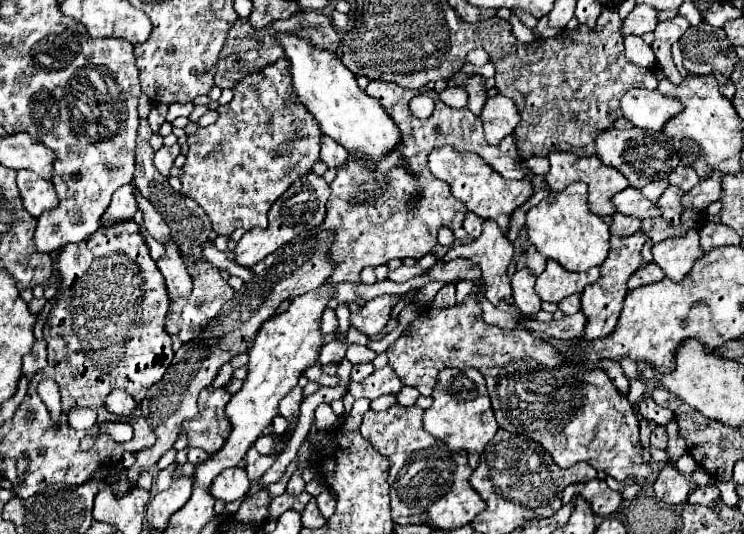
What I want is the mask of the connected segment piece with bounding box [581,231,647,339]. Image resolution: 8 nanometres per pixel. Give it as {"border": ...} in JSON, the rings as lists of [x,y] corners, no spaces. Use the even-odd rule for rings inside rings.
{"border":[[[637,231],[629,237],[617,237],[613,235],[611,237],[611,251],[609,251],[609,257],[605,259],[605,263],[601,265],[601,277],[597,283],[589,285],[585,291],[583,291],[583,313],[589,317],[589,323],[583,331],[583,339],[599,339],[599,337],[607,337],[613,329],[615,329],[615,323],[619,319],[619,313],[621,313],[621,307],[623,307],[623,301],[625,301],[625,295],[627,295],[627,281],[629,277],[643,265],[643,255],[641,255],[641,247],[645,245],[647,237],[643,231]]]}

